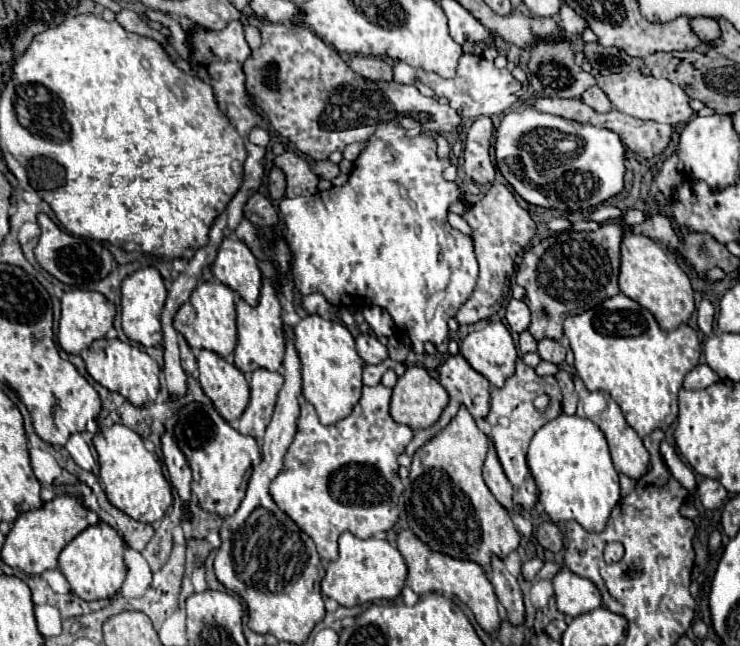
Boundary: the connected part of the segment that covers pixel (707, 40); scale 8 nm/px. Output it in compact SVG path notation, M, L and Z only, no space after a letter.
M704 17L690 19L690 27L702 45L710 45L720 37L720 27L718 27L718 21L714 19L704 19Z

